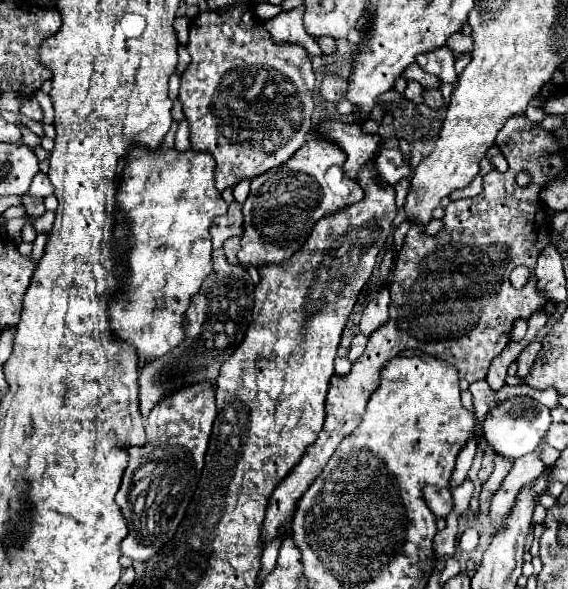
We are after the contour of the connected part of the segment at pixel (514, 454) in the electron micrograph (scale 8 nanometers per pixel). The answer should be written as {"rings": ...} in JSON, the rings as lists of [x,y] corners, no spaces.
{"rings":[[[513,398],[507,402],[499,402],[499,406],[485,420],[485,440],[495,448],[497,454],[507,458],[519,458],[533,452],[551,426],[551,412],[547,406],[539,404],[533,398]]]}

